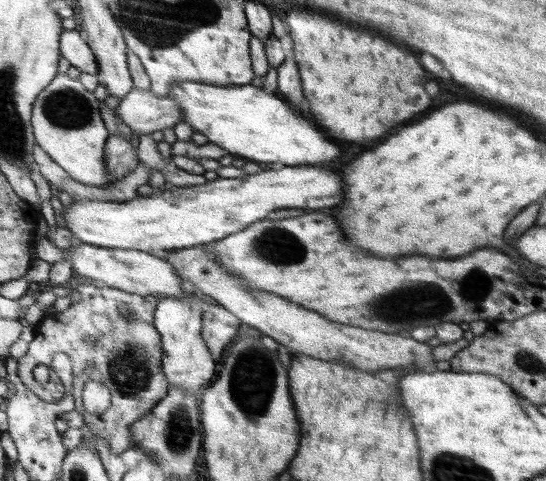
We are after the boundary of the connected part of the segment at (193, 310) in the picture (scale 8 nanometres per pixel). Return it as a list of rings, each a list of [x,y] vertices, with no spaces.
[[[185,293],[179,298],[161,298],[156,313],[157,329],[164,337],[164,370],[169,385],[179,386],[195,394],[201,385],[205,385],[215,375],[213,356],[201,336],[205,306],[197,295]]]

